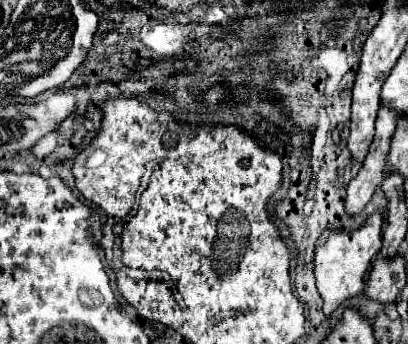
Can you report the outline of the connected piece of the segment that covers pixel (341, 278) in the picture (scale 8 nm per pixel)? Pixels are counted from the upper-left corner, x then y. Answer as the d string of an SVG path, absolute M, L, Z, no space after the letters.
M376 211L368 217L368 221L354 233L334 231L324 235L316 243L314 251L314 275L316 275L316 287L324 299L324 315L330 317L338 305L342 305L346 299L356 297L364 291L364 275L372 263L372 257L382 249L380 239L380 227L382 227L382 211Z

